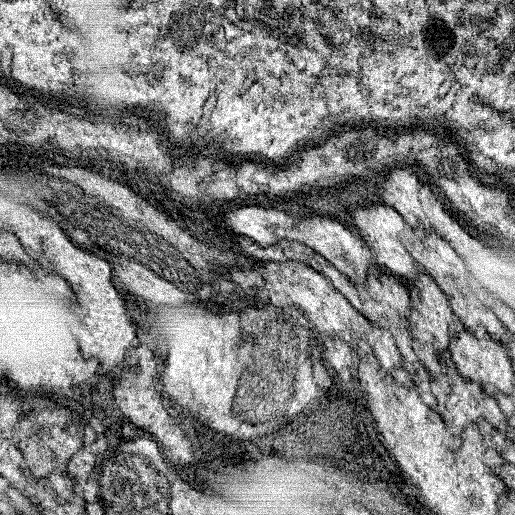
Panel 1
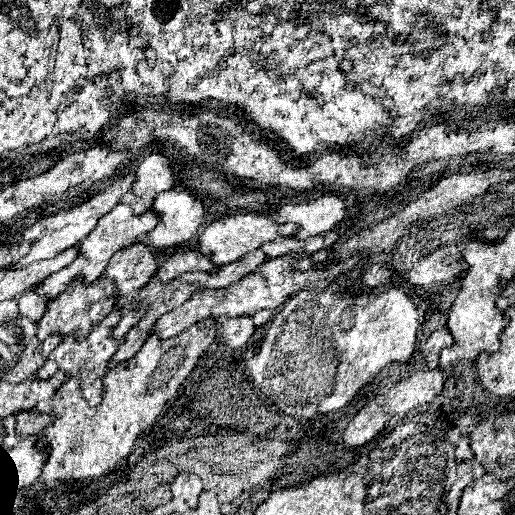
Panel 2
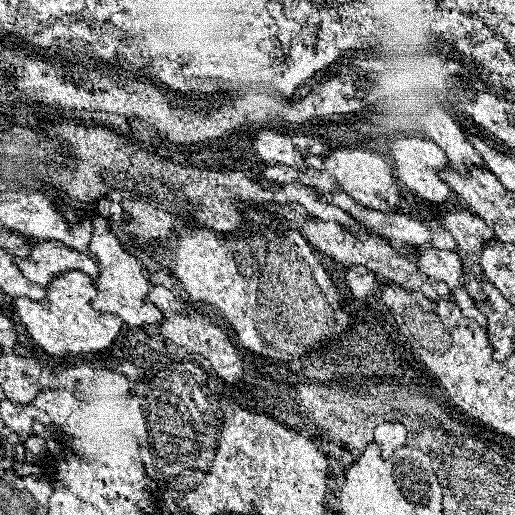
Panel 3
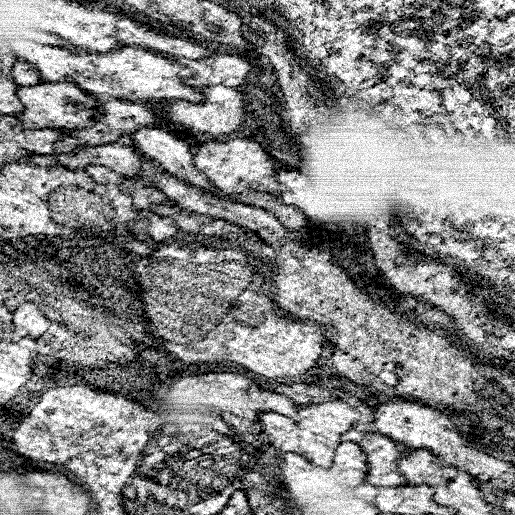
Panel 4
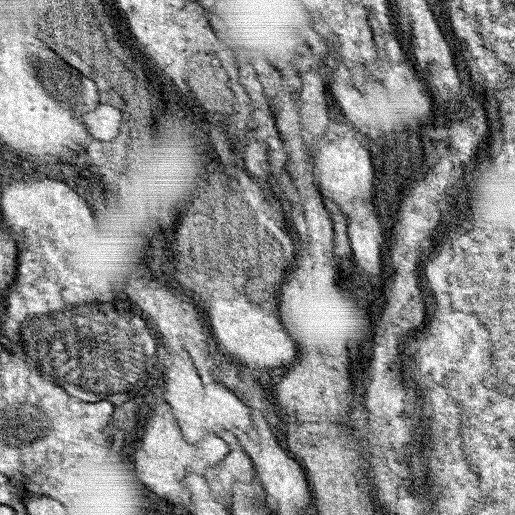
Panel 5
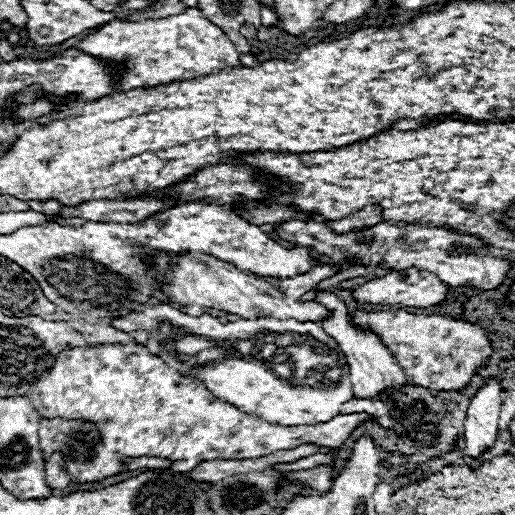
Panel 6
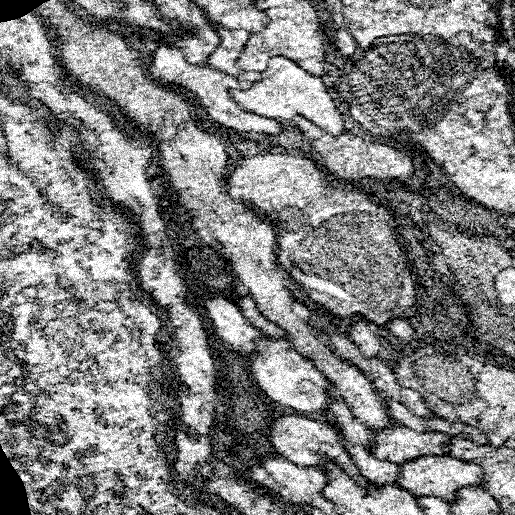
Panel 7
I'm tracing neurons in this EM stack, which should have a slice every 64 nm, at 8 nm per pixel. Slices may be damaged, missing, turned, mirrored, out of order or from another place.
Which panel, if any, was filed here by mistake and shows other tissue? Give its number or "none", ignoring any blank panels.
6

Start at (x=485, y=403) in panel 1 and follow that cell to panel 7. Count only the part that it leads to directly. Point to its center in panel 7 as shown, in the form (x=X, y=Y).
(x=502, y=468)

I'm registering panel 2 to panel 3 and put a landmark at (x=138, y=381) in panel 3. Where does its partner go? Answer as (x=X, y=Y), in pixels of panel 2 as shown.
(x=456, y=438)

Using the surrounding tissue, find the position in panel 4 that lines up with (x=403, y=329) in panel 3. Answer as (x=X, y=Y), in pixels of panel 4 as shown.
(x=107, y=231)

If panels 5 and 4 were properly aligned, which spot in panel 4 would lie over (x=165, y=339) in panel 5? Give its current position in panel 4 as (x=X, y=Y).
(x=224, y=408)

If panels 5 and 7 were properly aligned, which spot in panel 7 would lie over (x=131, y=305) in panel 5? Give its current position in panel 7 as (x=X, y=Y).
(x=393, y=141)

